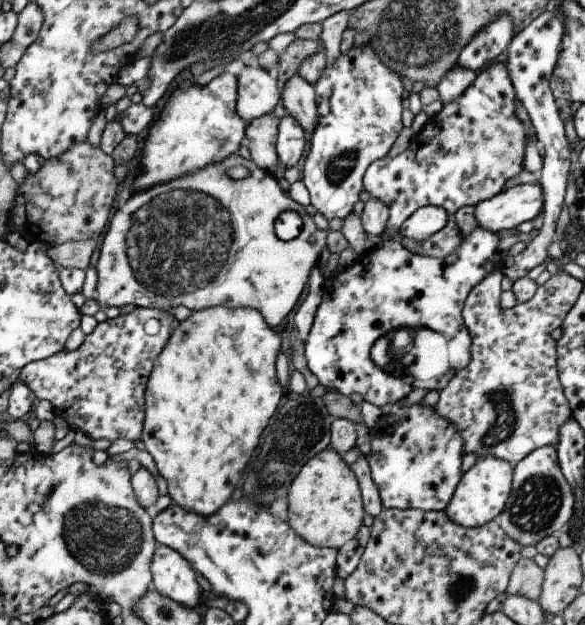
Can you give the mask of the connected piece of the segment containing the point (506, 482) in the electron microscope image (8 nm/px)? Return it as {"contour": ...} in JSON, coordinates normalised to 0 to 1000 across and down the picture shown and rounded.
{"contour":[[[817,731],[814,741],[786,763],[786,770],[759,814],[759,822],[786,843],[821,843],[834,834],[846,832],[862,814],[862,805],[872,787],[877,747],[872,741],[848,731]]]}

